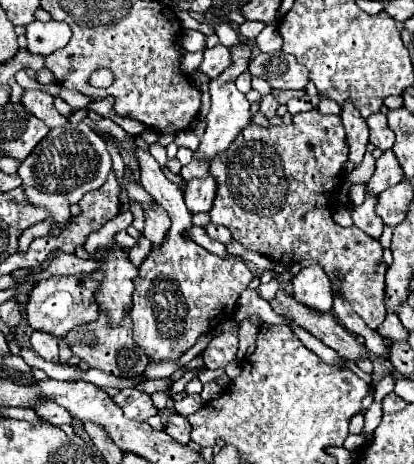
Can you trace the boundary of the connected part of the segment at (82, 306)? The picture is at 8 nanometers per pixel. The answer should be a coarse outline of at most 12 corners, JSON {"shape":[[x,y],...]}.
{"shape":[[90,274],[40,280],[26,308],[34,330],[64,338],[98,318]]}

